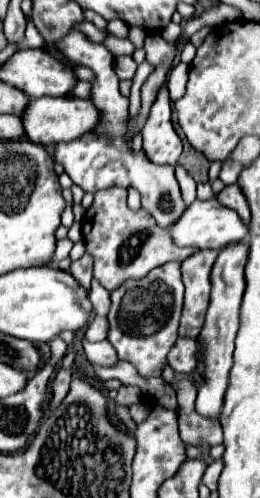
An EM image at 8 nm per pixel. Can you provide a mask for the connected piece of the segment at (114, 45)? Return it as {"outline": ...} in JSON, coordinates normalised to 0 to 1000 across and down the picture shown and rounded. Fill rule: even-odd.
{"outline":[[[412,68],[412,76],[396,80],[396,92],[435,108],[435,112],[465,112],[465,108],[512,108],[519,92],[488,80],[488,76],[450,76],[435,68]]]}

